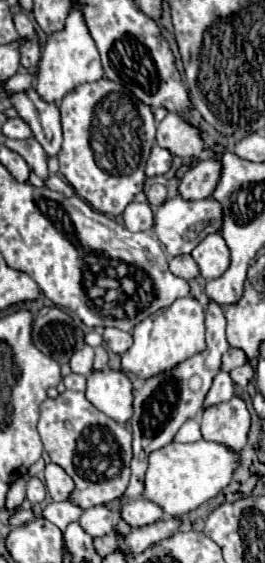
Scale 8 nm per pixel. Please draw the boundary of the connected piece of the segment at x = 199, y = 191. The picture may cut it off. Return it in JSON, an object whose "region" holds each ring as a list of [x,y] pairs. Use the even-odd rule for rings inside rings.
{"region":[[[209,158],[199,162],[195,168],[187,170],[179,184],[179,194],[185,200],[203,200],[209,198],[221,178],[219,158]]]}

